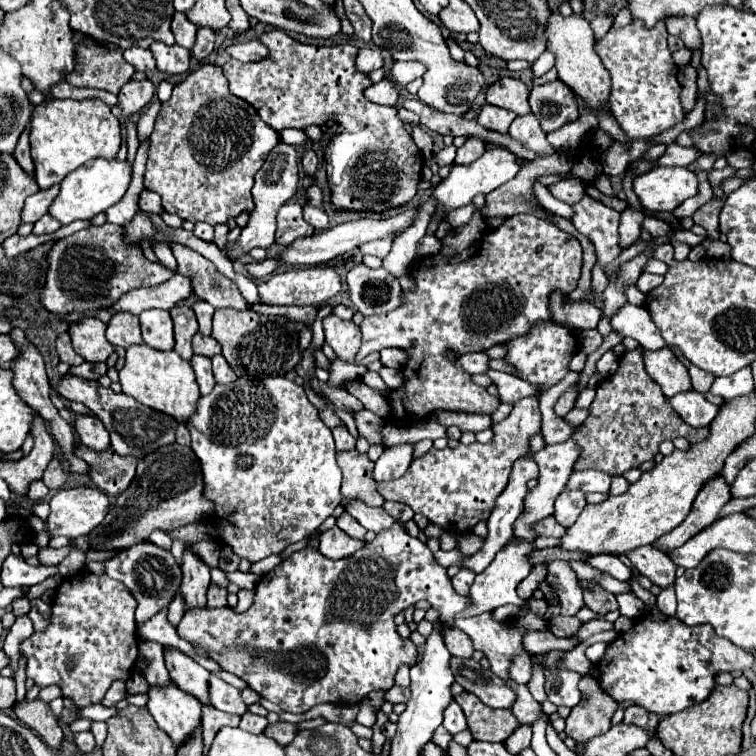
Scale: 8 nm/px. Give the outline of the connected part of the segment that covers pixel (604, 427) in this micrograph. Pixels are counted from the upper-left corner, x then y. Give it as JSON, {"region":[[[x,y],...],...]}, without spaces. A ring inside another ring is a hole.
{"region":[[[627,350],[623,356],[621,356],[621,364],[619,364],[619,370],[611,376],[607,376],[599,388],[597,388],[597,396],[591,404],[591,414],[589,418],[585,420],[585,424],[573,434],[573,440],[579,442],[581,446],[581,456],[575,464],[575,470],[587,470],[587,468],[593,468],[593,470],[601,470],[601,472],[607,472],[607,474],[623,474],[625,470],[631,470],[631,468],[637,468],[641,462],[645,460],[653,460],[653,456],[659,452],[659,444],[663,440],[673,440],[677,436],[683,436],[687,438],[691,444],[695,442],[701,442],[705,440],[709,434],[709,428],[691,428],[687,426],[677,414],[675,410],[671,408],[669,400],[663,396],[659,384],[645,372],[645,366],[643,366],[643,350]]]}

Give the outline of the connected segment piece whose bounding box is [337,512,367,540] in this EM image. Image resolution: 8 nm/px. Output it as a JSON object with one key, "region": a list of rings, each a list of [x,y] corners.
{"region":[[[343,512],[343,514],[337,518],[337,526],[339,526],[345,534],[349,534],[351,538],[355,538],[355,540],[363,540],[363,538],[365,538],[365,532],[367,532],[367,530],[363,530],[363,526],[359,526],[359,522],[355,522],[355,518],[347,516],[347,512]]]}

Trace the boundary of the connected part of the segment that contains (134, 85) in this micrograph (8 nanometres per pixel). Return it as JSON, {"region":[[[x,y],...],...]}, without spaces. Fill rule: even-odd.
{"region":[[[141,80],[141,82],[127,82],[121,92],[119,92],[119,104],[113,108],[113,114],[117,118],[127,118],[131,114],[137,114],[139,110],[143,110],[155,94],[155,86],[149,80]]]}

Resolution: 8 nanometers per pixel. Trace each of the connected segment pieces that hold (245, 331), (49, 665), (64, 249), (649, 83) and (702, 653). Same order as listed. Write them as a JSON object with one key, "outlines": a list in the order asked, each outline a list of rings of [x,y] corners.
{"outlines":[[[[223,308],[217,310],[213,316],[211,336],[221,344],[223,356],[237,376],[261,380],[269,376],[283,376],[301,362],[297,348],[299,334],[295,332],[295,326],[283,316],[261,316],[255,314],[251,308],[243,312]]],[[[79,572],[61,580],[53,594],[51,608],[53,614],[47,630],[33,632],[27,640],[21,642],[21,654],[27,656],[27,676],[31,676],[41,688],[57,684],[63,690],[63,696],[71,698],[81,708],[101,702],[115,680],[127,680],[131,676],[131,670],[139,656],[137,626],[133,618],[137,602],[133,594],[121,582],[115,582],[105,574],[95,576],[91,572]]],[[[89,226],[63,240],[57,240],[47,252],[47,276],[45,286],[39,292],[39,304],[55,314],[99,310],[111,306],[133,288],[155,286],[171,276],[171,270],[149,262],[141,250],[135,250],[135,246],[127,246],[123,242],[121,226]]],[[[631,22],[623,28],[611,28],[603,38],[595,40],[595,52],[611,74],[611,110],[619,126],[629,138],[651,138],[675,126],[685,118],[681,110],[681,84],[677,82],[677,66],[667,48],[667,30],[663,22],[645,28],[643,22]]],[[[649,618],[635,620],[629,632],[619,634],[609,646],[601,662],[597,664],[601,670],[601,682],[609,686],[609,694],[617,702],[635,702],[649,712],[659,716],[667,716],[673,712],[681,712],[693,704],[703,702],[715,688],[715,676],[719,672],[733,672],[751,668],[755,658],[745,650],[731,644],[727,638],[717,636],[709,624],[705,626],[685,626],[677,618],[667,618],[667,622],[655,622]]]]}

